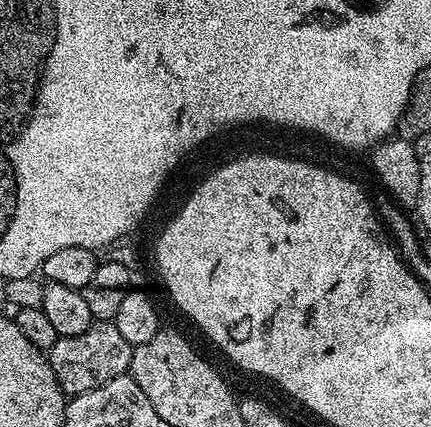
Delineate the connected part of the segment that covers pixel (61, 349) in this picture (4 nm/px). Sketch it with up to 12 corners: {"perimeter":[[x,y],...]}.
{"perimeter":[[112,321],[60,337],[46,356],[69,398],[132,368]]}

